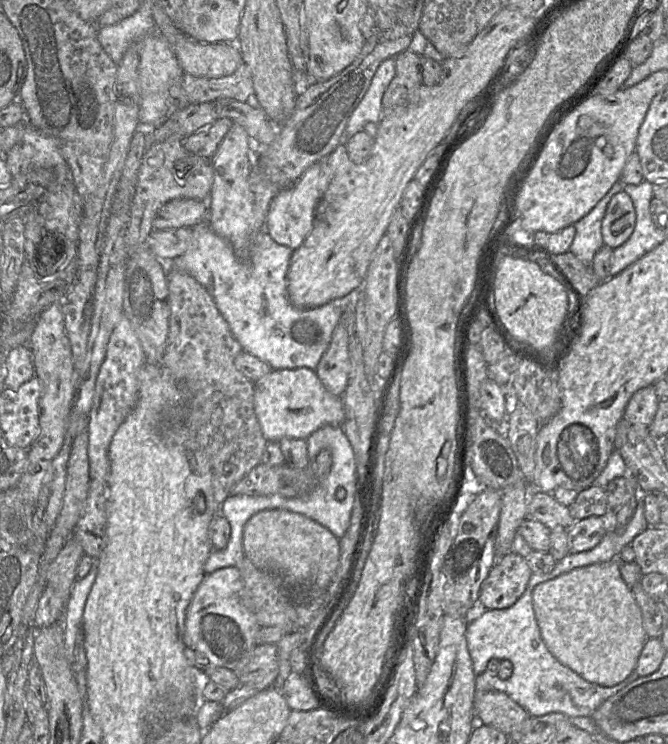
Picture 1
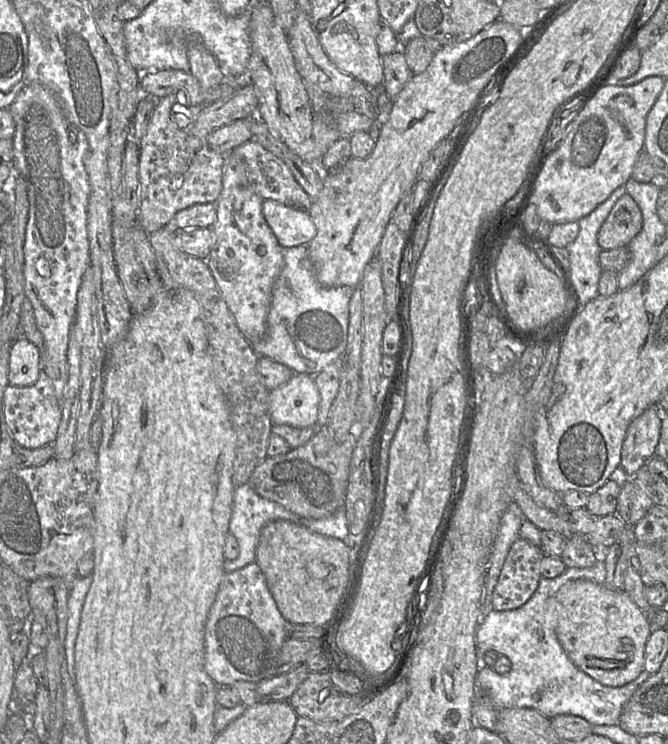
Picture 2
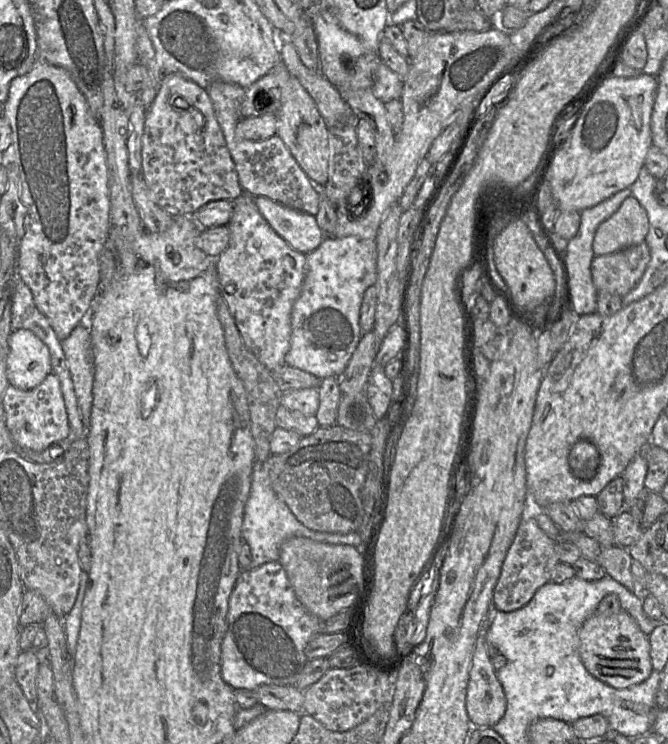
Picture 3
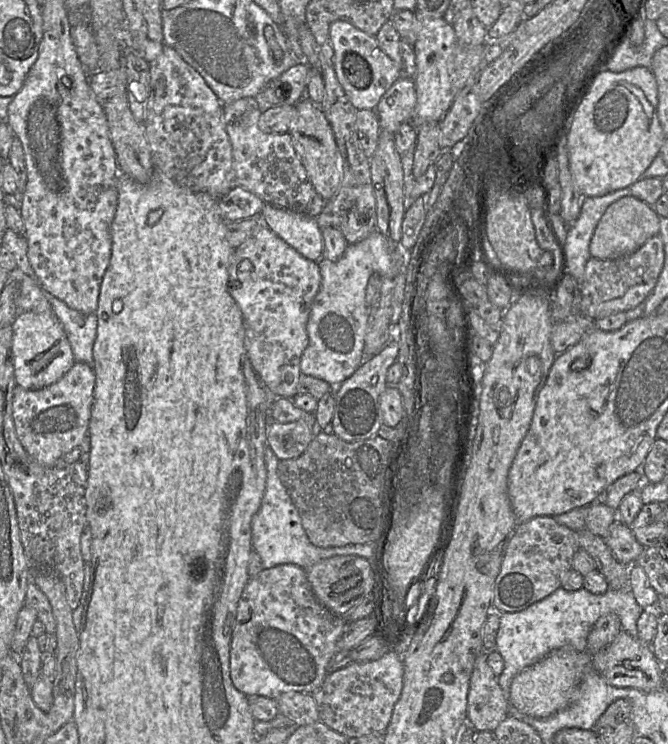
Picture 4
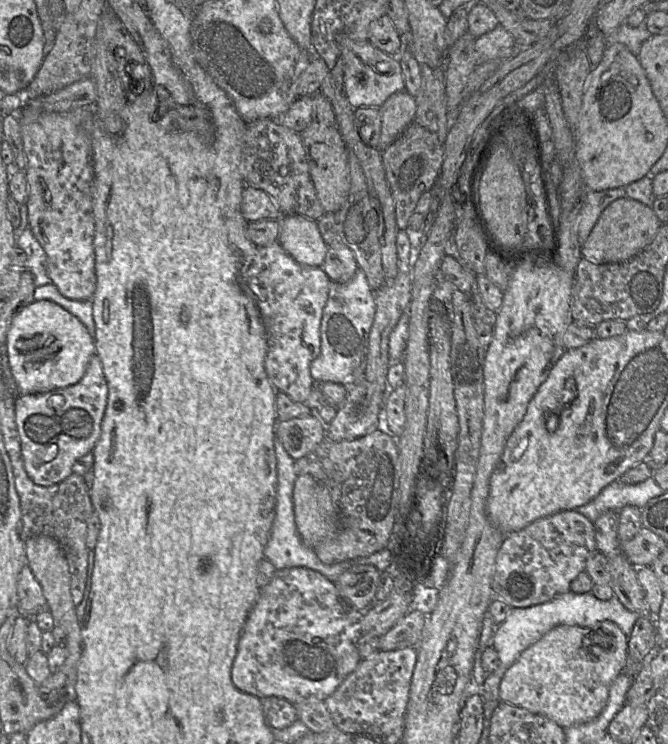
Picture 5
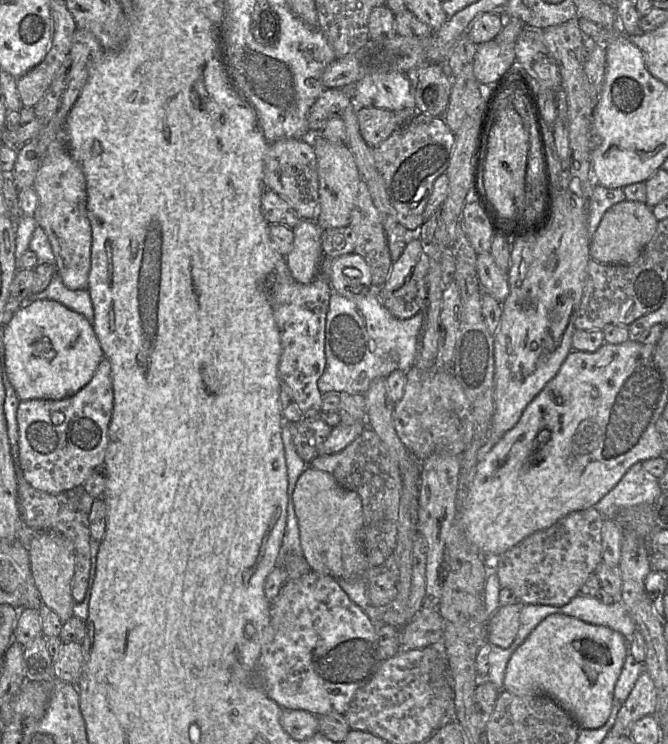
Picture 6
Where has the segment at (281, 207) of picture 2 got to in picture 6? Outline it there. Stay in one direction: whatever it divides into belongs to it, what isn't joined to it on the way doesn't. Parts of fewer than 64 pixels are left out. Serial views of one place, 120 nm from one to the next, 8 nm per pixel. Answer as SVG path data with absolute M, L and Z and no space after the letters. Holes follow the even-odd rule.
M301 220L295 227L293 248L286 264L291 276L299 283L309 283L319 274L324 253L321 244L322 229L315 220Z

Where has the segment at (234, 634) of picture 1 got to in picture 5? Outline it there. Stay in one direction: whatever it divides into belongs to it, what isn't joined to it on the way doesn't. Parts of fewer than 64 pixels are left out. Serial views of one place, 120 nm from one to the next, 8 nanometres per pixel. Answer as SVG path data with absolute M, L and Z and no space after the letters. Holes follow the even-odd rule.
M303 567L275 571L270 582L260 589L258 600L243 627L232 665L233 685L259 699L277 697L292 704L310 697L325 700L361 661L357 641L361 637L362 619L363 612L347 605L334 582L321 573Z

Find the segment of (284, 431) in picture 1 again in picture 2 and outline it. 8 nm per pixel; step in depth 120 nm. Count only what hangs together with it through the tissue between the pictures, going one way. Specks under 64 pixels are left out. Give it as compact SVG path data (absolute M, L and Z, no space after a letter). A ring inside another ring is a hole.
M294 373L283 385L270 390L269 407L272 426L315 426L320 394L312 376Z

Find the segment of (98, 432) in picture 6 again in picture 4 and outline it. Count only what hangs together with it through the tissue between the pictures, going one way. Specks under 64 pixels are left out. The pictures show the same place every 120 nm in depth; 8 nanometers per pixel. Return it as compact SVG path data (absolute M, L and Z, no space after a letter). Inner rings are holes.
M76 362L61 379L45 388L27 390L16 385L12 399L15 431L25 451L37 463L55 467L59 458L78 447L89 434L95 381L92 364Z

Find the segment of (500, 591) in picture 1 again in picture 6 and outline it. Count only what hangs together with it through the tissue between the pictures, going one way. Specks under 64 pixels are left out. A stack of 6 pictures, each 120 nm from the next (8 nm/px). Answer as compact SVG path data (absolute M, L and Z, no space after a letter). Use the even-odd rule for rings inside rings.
M594 507L574 511L548 528L538 530L521 542L492 559L491 569L496 573L501 588L509 588L524 604L566 605L576 595L586 579L595 574L602 558L602 525L605 517Z

